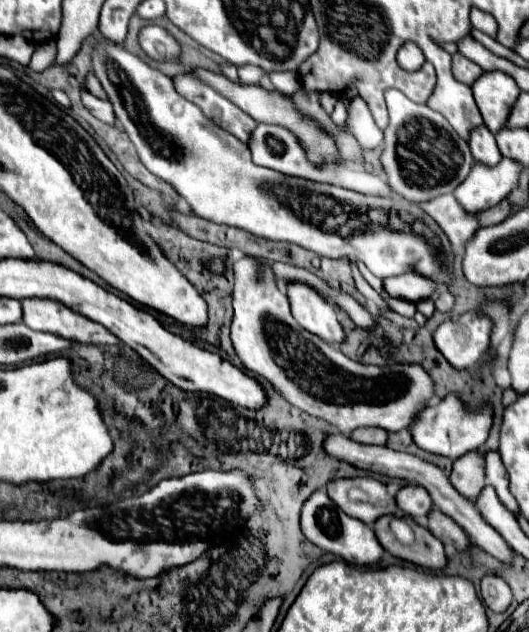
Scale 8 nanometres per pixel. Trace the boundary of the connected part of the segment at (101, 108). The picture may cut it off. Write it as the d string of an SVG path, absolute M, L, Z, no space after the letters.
M83 92L83 104L87 106L87 110L91 110L91 114L111 126L117 126L117 120L115 120L115 112L113 112L113 106L111 102L107 100L99 100L95 98L91 92Z

